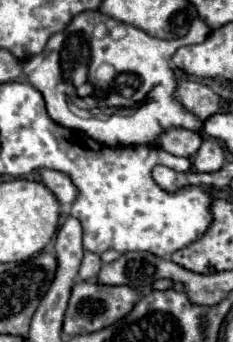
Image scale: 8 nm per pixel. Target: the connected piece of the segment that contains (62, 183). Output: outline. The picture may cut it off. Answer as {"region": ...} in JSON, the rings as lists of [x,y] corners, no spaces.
{"region":[[[44,169],[40,173],[42,177],[42,183],[58,197],[58,201],[62,205],[72,205],[76,201],[76,185],[72,183],[72,179],[60,171],[54,171],[54,169]]]}

